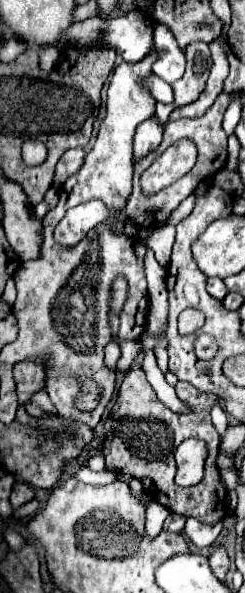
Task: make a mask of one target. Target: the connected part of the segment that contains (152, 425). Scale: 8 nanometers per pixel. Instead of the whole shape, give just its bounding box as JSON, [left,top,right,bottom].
[103,369,227,523]

